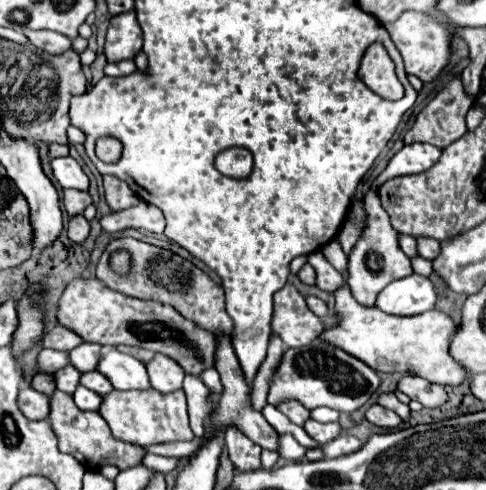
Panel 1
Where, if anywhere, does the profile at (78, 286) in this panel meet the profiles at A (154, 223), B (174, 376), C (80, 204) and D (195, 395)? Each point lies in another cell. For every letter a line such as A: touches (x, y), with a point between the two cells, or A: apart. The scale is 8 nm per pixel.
A: apart
B: touches (172, 359)
C: apart
D: touches (192, 374)

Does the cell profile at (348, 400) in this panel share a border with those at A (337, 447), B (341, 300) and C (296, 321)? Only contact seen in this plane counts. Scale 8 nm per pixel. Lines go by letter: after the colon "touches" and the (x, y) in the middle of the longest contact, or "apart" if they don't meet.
A: apart
B: touches (347, 353)
C: touches (302, 346)

